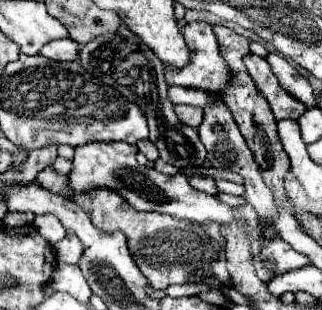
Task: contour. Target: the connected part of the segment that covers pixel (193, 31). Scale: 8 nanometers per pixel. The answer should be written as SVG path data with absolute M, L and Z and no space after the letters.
M194 21L194 23L186 23L182 29L182 35L186 39L186 45L190 49L190 63L184 65L182 69L170 67L166 65L164 75L166 75L166 83L168 85L180 85L180 87L192 87L192 89L202 89L202 91L218 91L222 93L228 79L230 79L230 71L224 63L224 59L220 57L218 51L218 43L216 43L216 35L210 27L210 23L206 21Z

